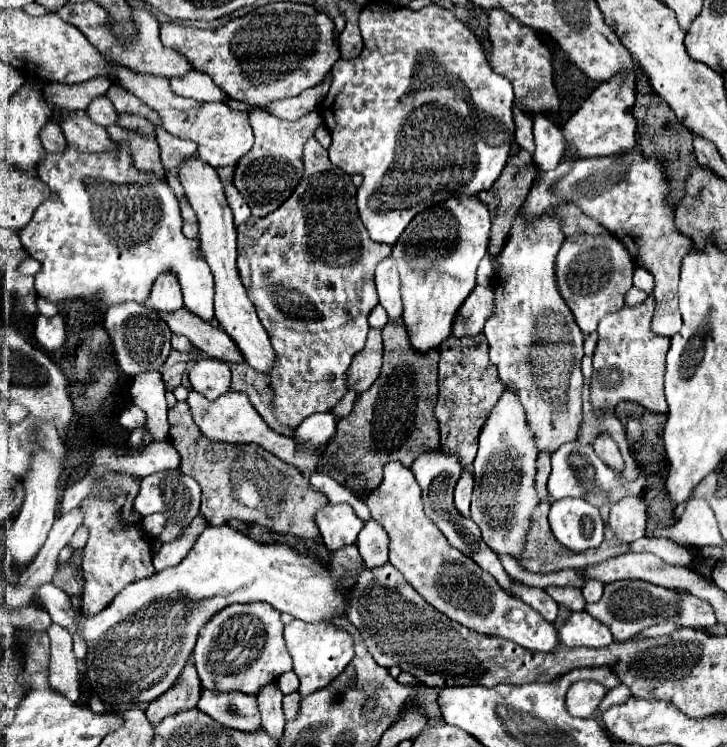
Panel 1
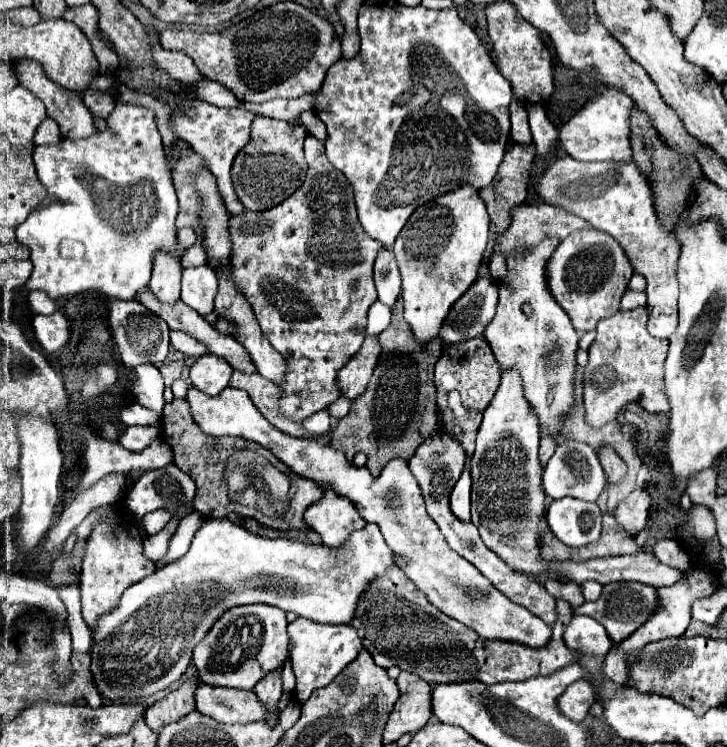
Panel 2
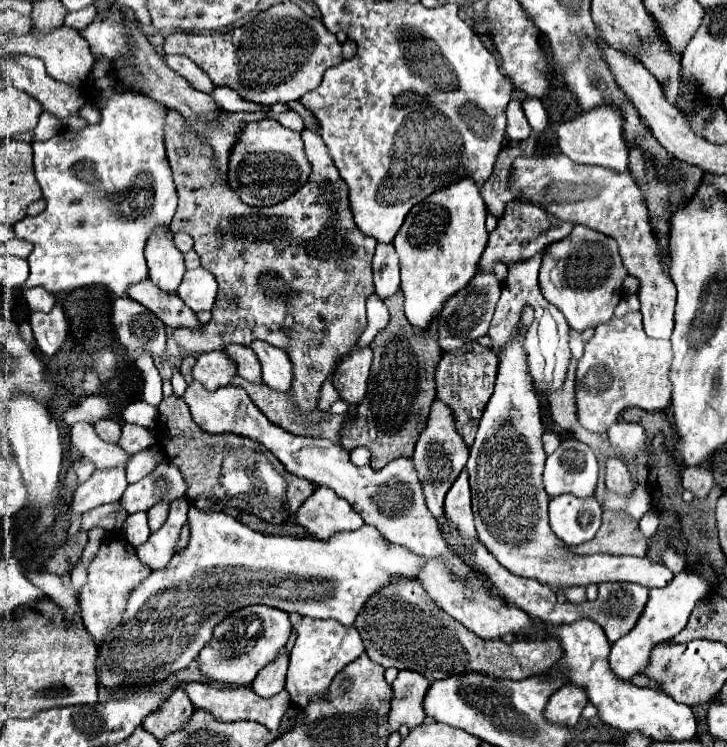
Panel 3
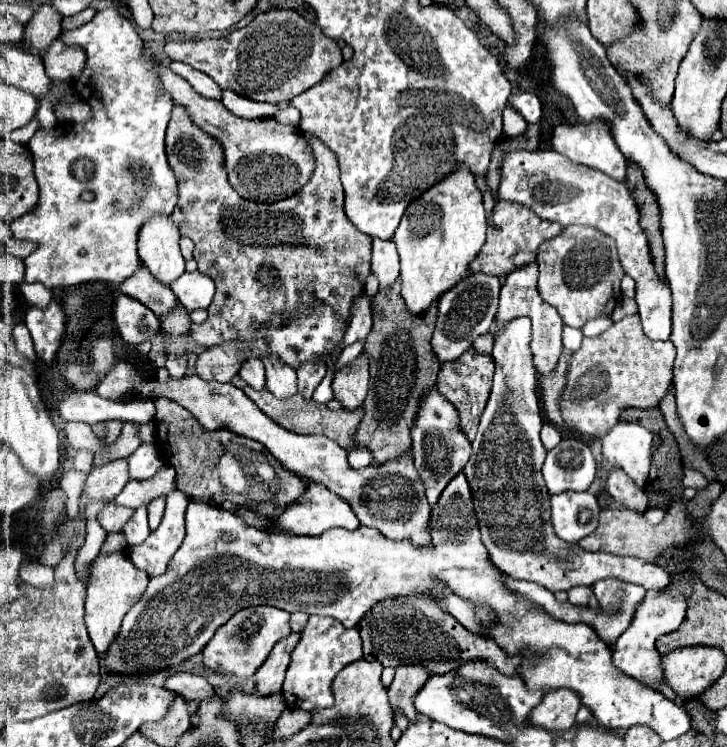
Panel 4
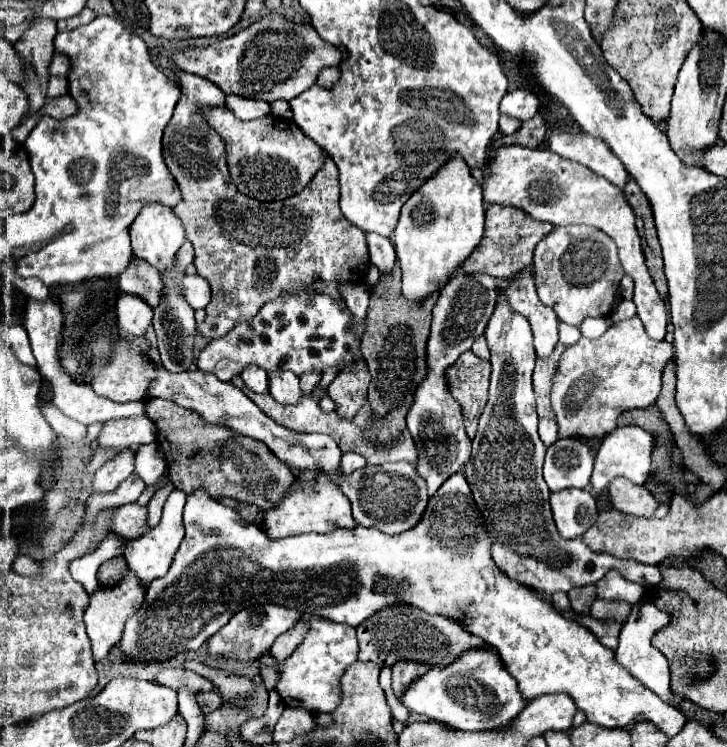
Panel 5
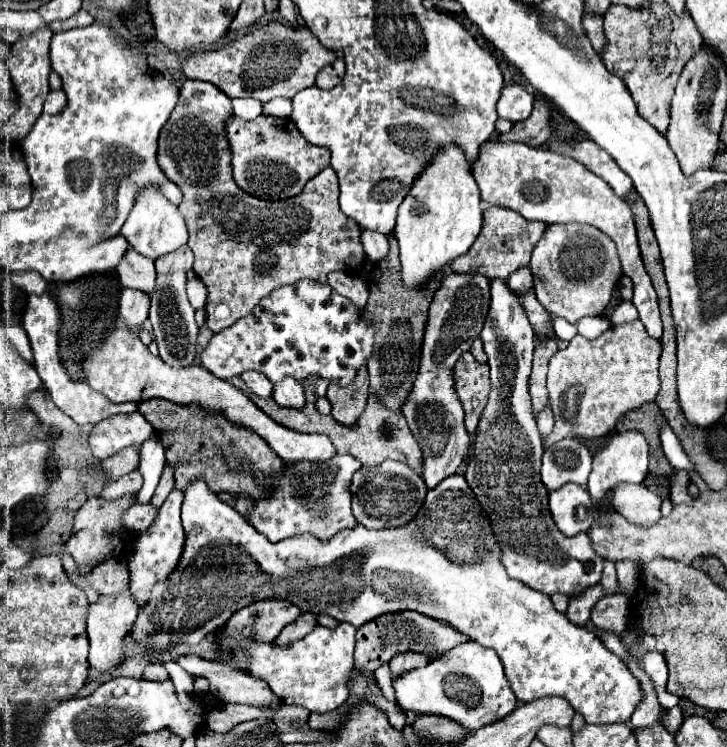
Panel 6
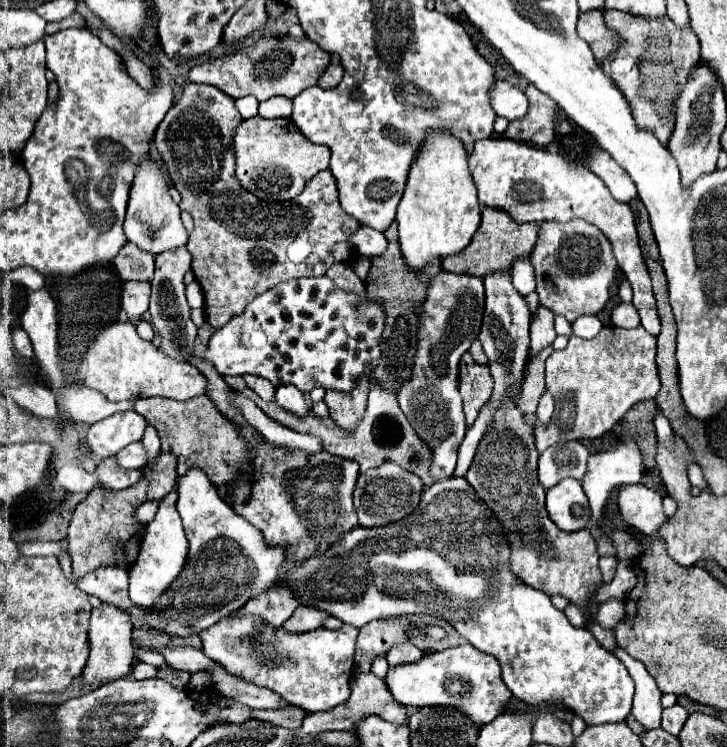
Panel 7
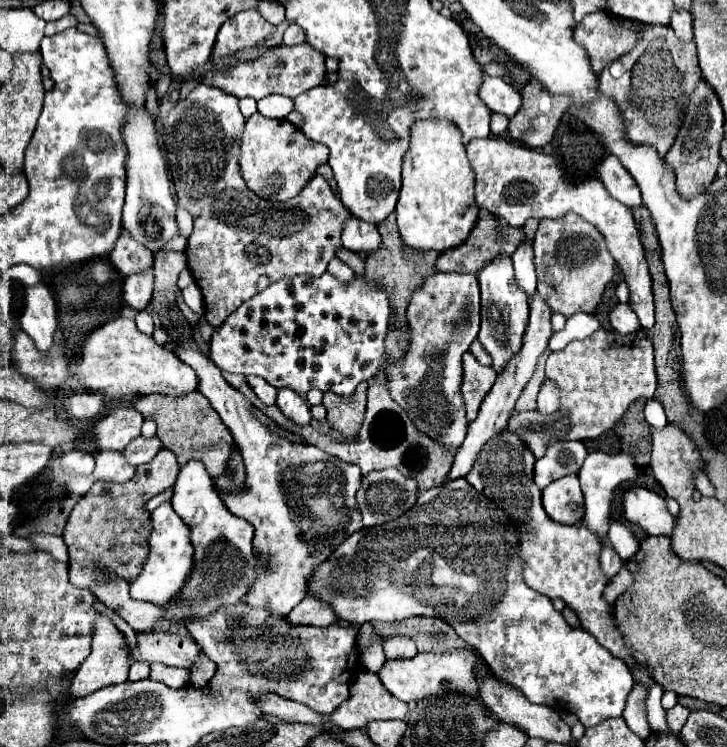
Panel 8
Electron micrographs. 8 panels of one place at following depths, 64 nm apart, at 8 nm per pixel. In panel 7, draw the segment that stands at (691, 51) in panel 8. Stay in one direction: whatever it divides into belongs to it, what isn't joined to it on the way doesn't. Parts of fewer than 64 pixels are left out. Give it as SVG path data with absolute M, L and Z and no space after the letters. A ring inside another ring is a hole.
M604 10L604 20L622 38L620 48L604 58L604 72L616 80L624 98L628 98L636 122L652 130L662 144L668 144L674 128L674 100L680 94L680 86L688 80L690 68L700 60L698 36L690 26L676 28L668 16L638 18L626 12Z

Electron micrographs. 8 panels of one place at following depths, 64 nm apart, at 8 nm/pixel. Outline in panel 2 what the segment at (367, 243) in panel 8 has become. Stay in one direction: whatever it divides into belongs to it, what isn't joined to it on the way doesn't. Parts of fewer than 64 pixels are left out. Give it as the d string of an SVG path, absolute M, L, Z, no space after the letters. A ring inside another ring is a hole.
M384 250L378 254L374 264L374 282L378 290L378 300L388 308L394 308L400 296L400 272L398 272L394 254L390 250Z

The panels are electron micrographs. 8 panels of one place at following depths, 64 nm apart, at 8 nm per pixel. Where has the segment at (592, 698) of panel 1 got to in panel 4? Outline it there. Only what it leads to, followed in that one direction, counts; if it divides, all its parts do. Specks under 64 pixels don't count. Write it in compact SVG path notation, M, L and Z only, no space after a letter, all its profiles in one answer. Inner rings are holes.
M566 688L560 690L548 690L544 694L544 700L532 710L530 722L534 726L550 728L550 730L570 730L576 724L576 712L580 710L582 702L576 692L570 692Z

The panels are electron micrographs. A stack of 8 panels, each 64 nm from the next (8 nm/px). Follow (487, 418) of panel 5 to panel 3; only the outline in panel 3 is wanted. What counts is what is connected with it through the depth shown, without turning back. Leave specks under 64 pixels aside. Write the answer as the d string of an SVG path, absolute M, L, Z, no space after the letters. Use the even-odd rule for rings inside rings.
M527 306L521 314L516 340L506 352L500 352L500 366L496 388L482 414L476 442L470 448L466 464L472 488L474 524L480 542L496 556L496 560L516 576L534 578L552 588L586 586L602 582L636 582L646 588L668 586L674 574L660 562L640 556L610 556L592 554L576 556L568 546L554 536L548 524L548 500L542 486L544 448L540 436L544 434L540 402L532 390L532 380L526 372L526 354L520 344L524 332L534 320L534 310Z

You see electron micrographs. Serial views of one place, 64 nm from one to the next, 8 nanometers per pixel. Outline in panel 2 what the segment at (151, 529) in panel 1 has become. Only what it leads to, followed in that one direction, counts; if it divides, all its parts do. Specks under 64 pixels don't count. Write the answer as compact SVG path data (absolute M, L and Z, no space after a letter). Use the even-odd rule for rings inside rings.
M156 510L156 512L150 512L144 516L144 532L148 536L152 534L158 534L170 520L170 514L166 510Z

